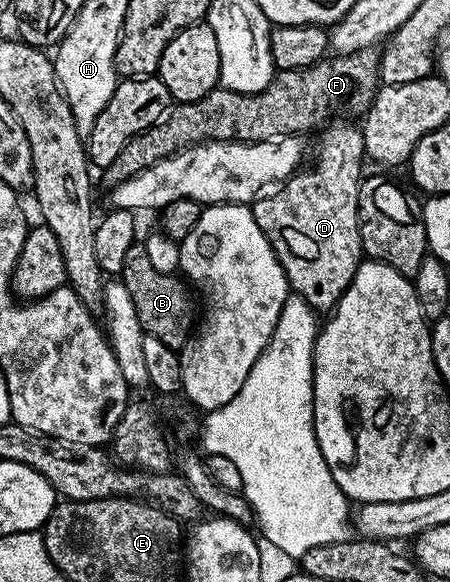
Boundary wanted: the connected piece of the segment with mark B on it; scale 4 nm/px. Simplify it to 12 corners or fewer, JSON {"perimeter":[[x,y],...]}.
{"perimeter":[[145,244],[120,274],[147,337],[181,350],[196,325],[181,276],[156,271]]}

